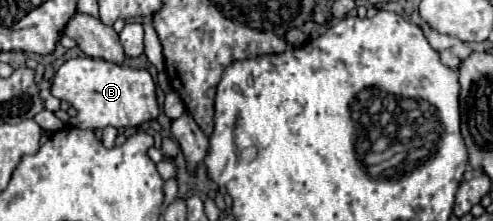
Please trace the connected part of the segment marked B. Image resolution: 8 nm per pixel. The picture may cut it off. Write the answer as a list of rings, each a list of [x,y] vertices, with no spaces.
[[[89,56],[71,58],[59,66],[49,84],[55,98],[69,102],[77,110],[77,116],[69,119],[69,124],[76,128],[133,128],[159,116],[155,82],[151,74],[141,68],[119,66]]]

